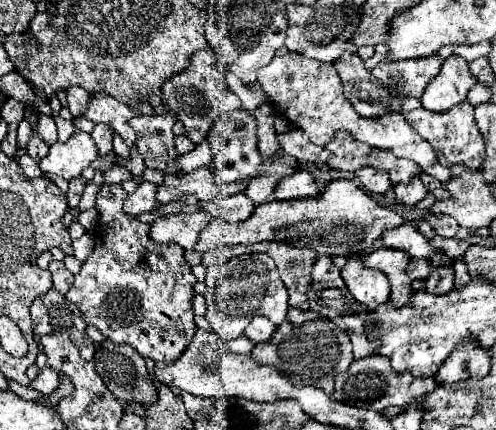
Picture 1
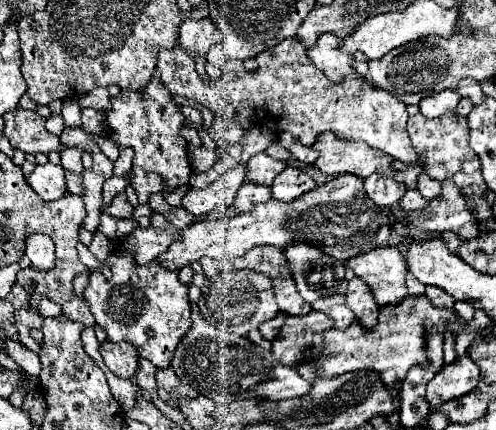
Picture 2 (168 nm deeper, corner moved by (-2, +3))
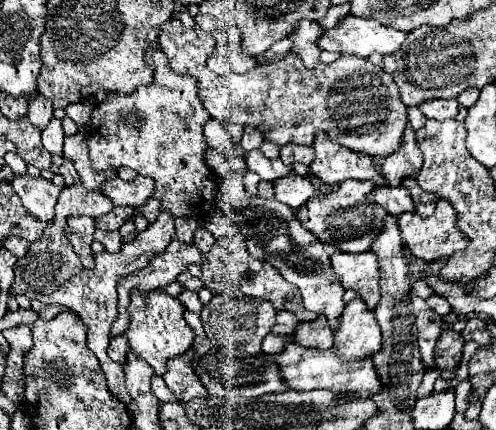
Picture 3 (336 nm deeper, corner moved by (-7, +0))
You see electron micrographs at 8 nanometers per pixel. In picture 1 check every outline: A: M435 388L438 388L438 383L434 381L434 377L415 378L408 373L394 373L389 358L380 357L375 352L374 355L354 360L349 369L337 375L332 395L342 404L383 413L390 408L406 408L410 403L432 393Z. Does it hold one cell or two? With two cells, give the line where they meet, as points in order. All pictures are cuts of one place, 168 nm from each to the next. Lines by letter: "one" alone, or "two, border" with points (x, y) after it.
A: one

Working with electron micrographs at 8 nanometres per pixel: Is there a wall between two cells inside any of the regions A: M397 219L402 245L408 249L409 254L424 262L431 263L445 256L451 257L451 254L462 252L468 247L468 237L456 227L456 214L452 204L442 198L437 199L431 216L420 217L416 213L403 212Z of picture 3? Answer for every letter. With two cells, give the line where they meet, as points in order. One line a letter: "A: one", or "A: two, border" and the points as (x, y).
A: one

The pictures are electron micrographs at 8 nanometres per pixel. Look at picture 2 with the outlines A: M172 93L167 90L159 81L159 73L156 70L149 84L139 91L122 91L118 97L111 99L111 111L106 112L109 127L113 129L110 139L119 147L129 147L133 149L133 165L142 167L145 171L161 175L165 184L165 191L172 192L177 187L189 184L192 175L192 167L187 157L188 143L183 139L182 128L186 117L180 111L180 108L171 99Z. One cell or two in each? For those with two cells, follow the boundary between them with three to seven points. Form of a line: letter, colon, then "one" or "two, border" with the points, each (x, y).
A: one

